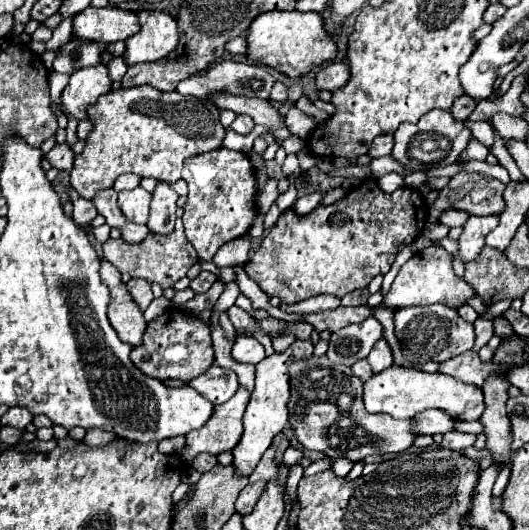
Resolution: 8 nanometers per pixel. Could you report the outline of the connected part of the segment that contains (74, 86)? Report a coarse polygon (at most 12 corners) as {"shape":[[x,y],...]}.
{"shape":[[106,65],[70,75],[62,107],[84,121],[88,107],[108,93]]}

